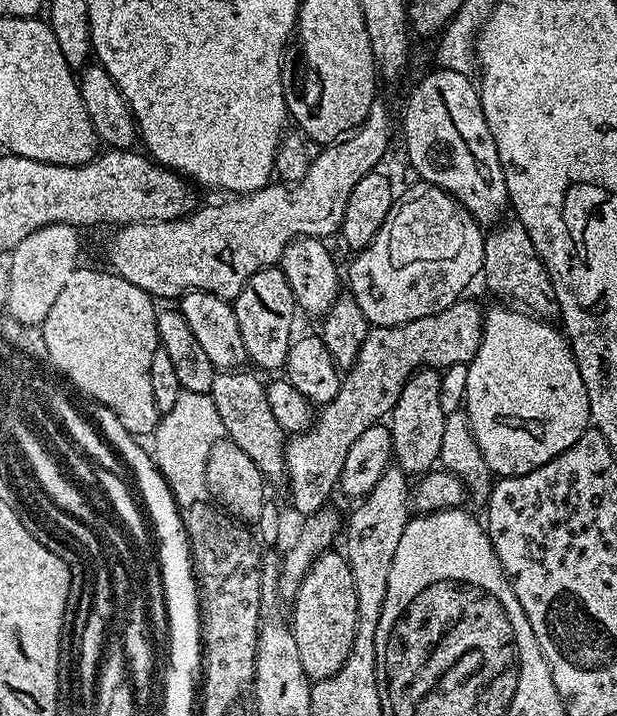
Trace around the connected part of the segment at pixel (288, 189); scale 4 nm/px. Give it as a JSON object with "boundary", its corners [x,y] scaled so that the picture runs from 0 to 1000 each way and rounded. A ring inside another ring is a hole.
{"boundary":[[[605,142],[596,151],[596,163],[585,170],[582,180],[556,193],[517,208],[506,219],[496,249],[478,260],[459,254],[436,254],[407,271],[389,271],[370,277],[365,285],[337,285],[319,289],[316,295],[288,307],[232,307],[222,313],[190,317],[175,335],[173,373],[190,385],[217,394],[232,408],[248,416],[280,413],[290,416],[300,408],[339,408],[353,416],[376,422],[399,399],[404,388],[418,377],[447,372],[459,365],[464,344],[489,330],[533,332],[545,330],[551,311],[561,299],[561,282],[574,260],[595,240],[608,240],[618,233],[616,222],[629,212],[635,196],[635,168],[629,151],[618,142]]]}

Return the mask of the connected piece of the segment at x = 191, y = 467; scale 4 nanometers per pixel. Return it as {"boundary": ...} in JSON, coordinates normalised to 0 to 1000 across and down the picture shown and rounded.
{"boundary":[[[293,545],[277,573],[269,573],[253,591],[253,602],[243,610],[243,633],[253,654],[274,676],[290,711],[301,712],[316,704],[329,704],[339,697],[334,679],[334,645],[340,640],[340,628],[353,616],[365,613],[360,582],[353,578],[353,567],[347,567],[347,556],[334,547],[301,547]]]}

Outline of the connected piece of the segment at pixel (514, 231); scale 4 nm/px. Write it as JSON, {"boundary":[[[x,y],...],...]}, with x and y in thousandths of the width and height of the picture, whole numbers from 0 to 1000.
{"boundary":[[[835,304],[823,306],[806,311],[786,328],[781,392],[810,418],[806,420],[828,422],[838,432],[874,441],[877,447],[906,448],[908,429],[891,383],[878,360],[872,360],[872,349],[865,349],[865,338],[859,338],[859,327],[853,327],[846,310]]]}

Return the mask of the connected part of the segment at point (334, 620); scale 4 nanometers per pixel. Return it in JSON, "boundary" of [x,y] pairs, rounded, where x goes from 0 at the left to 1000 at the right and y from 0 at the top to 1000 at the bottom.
{"boundary":[[[545,768],[520,772],[489,807],[470,846],[470,876],[476,897],[483,897],[489,936],[496,936],[501,951],[527,950],[548,941],[574,902],[580,869],[580,830],[574,830],[574,802],[567,802],[562,781]]]}

